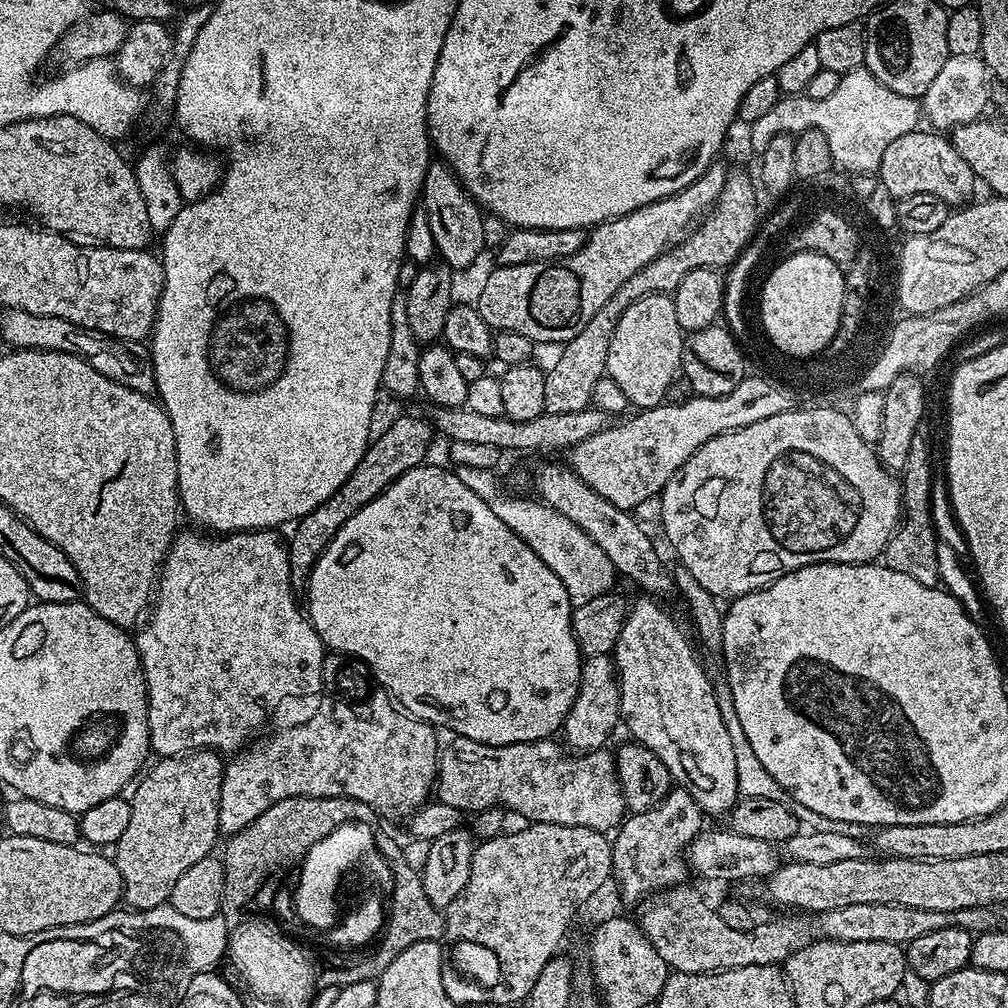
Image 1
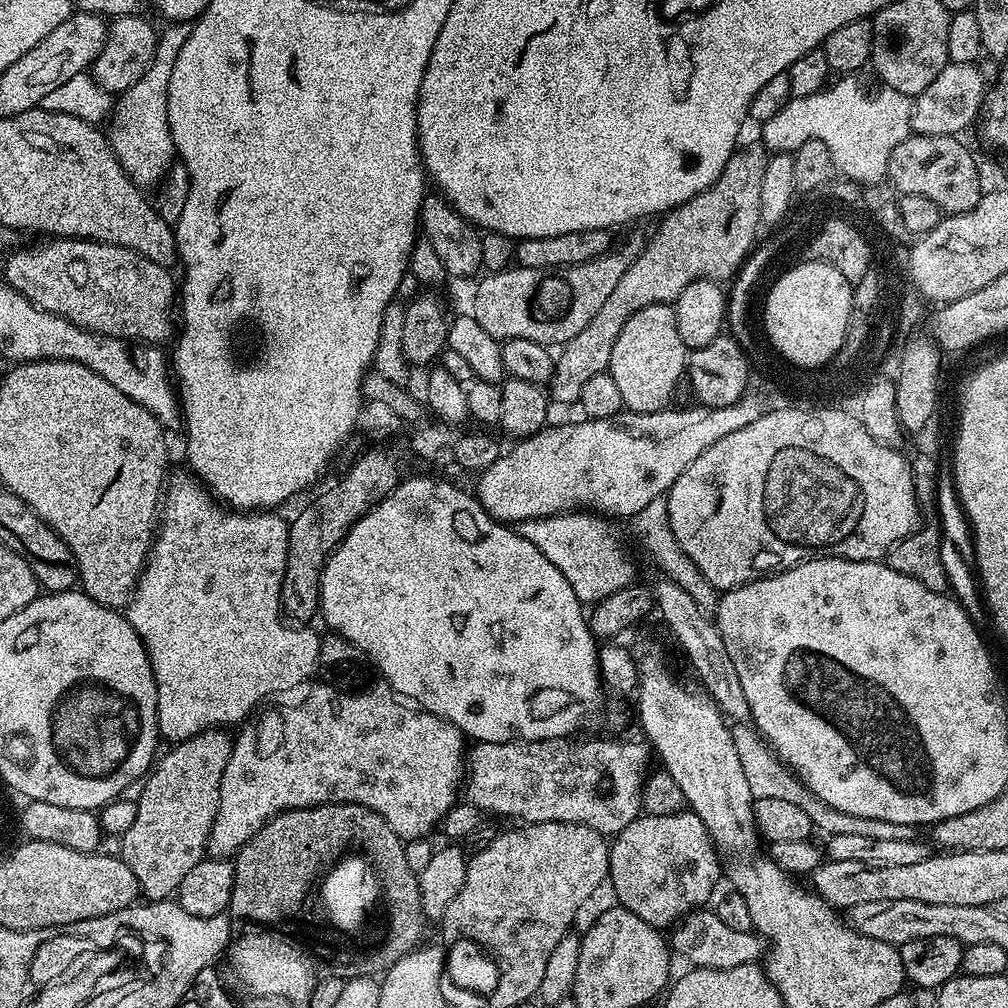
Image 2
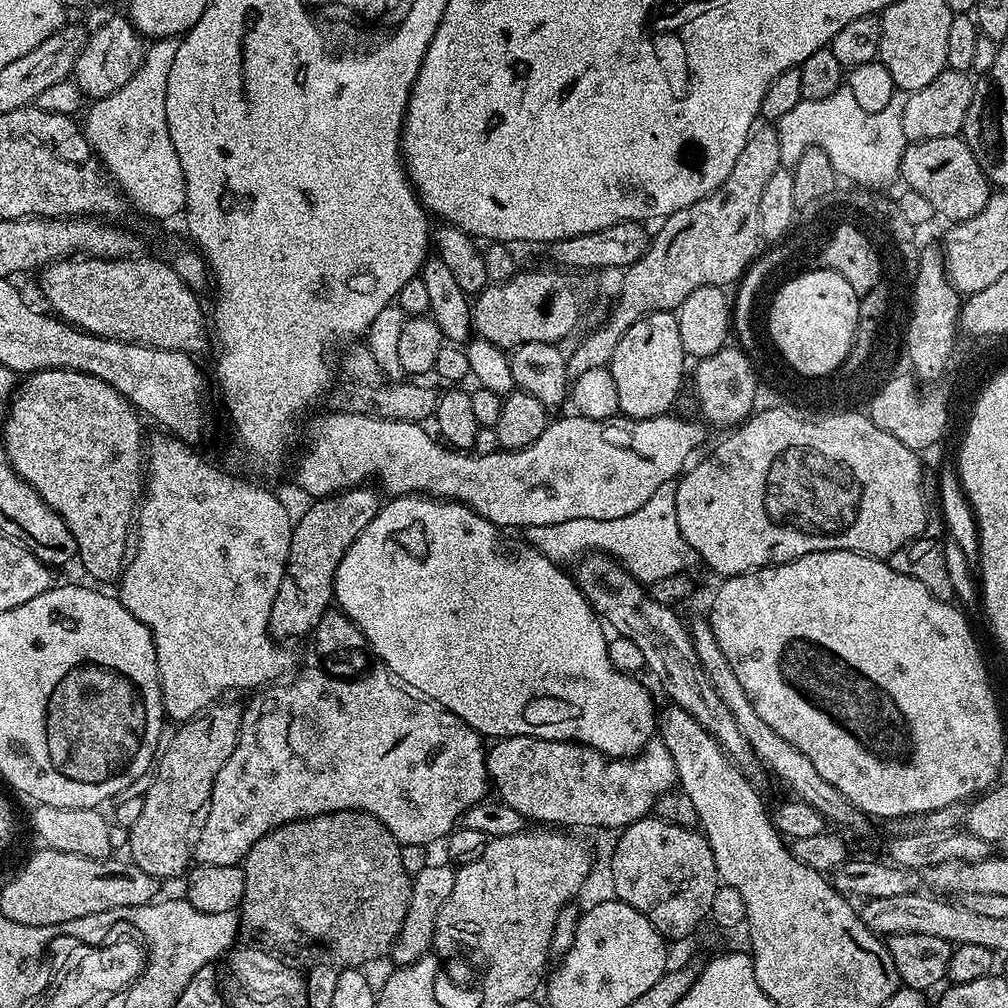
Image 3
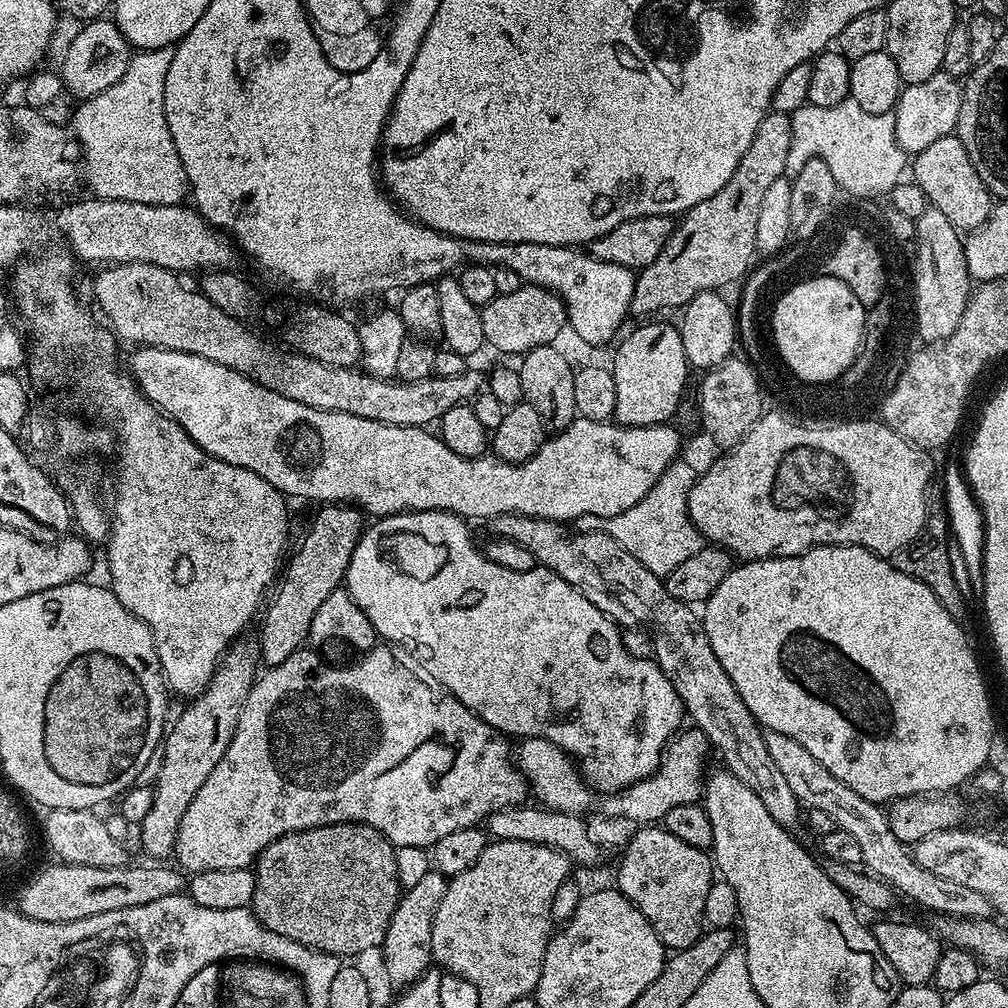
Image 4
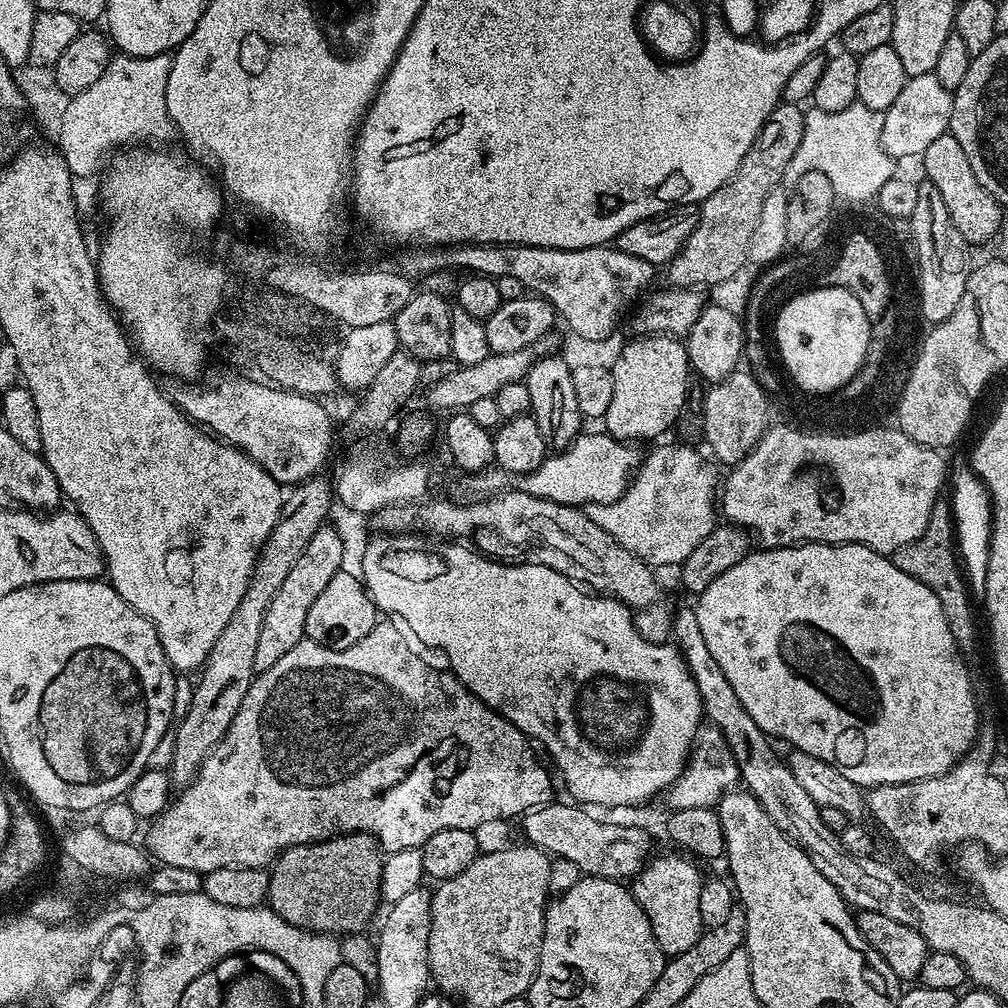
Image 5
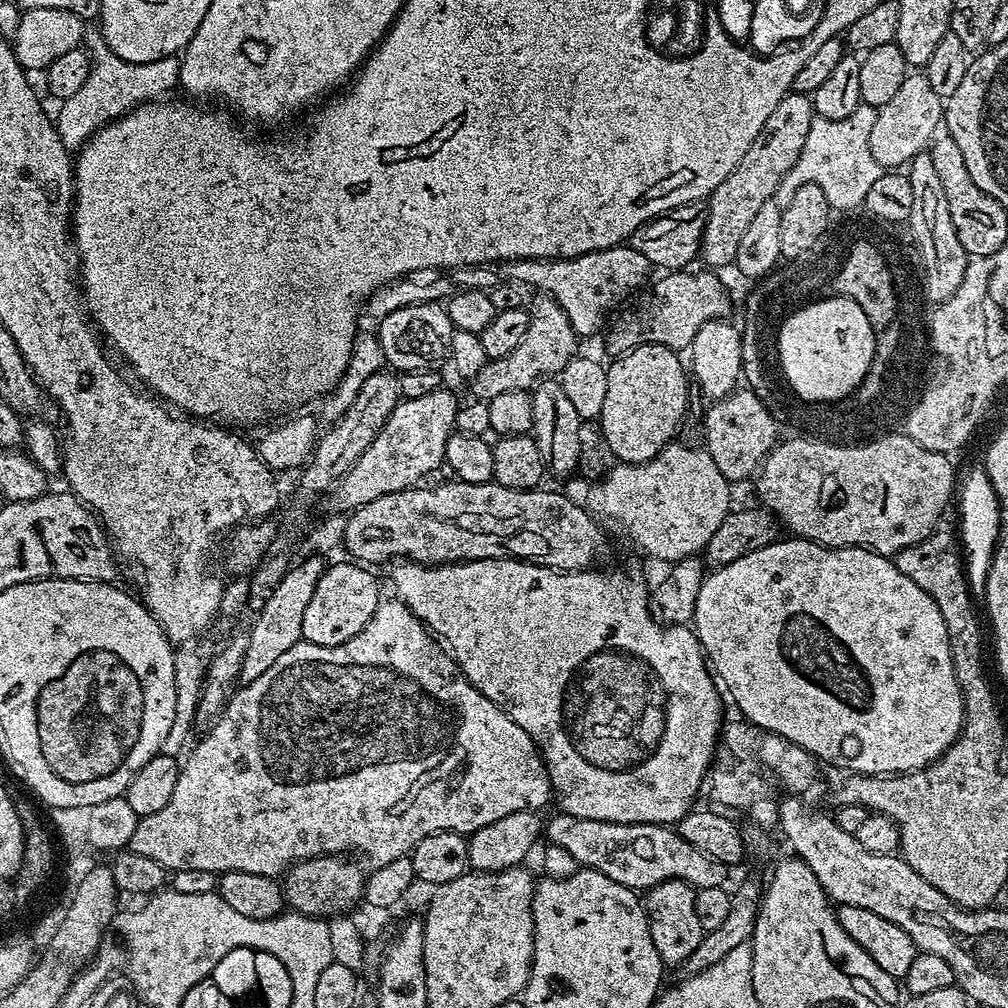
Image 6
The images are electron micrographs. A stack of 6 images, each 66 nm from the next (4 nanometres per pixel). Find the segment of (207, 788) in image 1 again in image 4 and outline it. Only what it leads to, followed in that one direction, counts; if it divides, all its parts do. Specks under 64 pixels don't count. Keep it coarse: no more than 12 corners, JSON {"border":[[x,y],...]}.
{"border":[[237,639],[162,740],[146,855],[175,853],[182,816],[234,738],[258,679]]}

